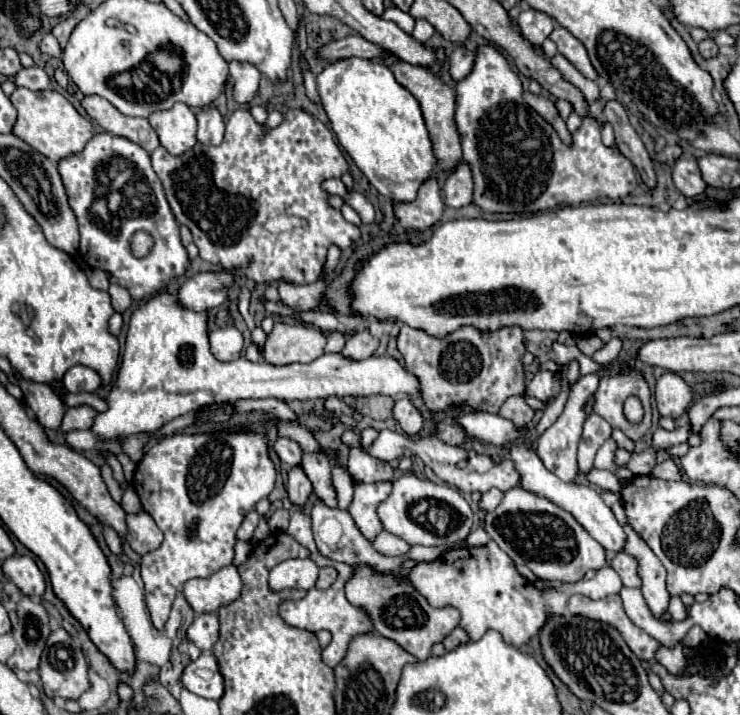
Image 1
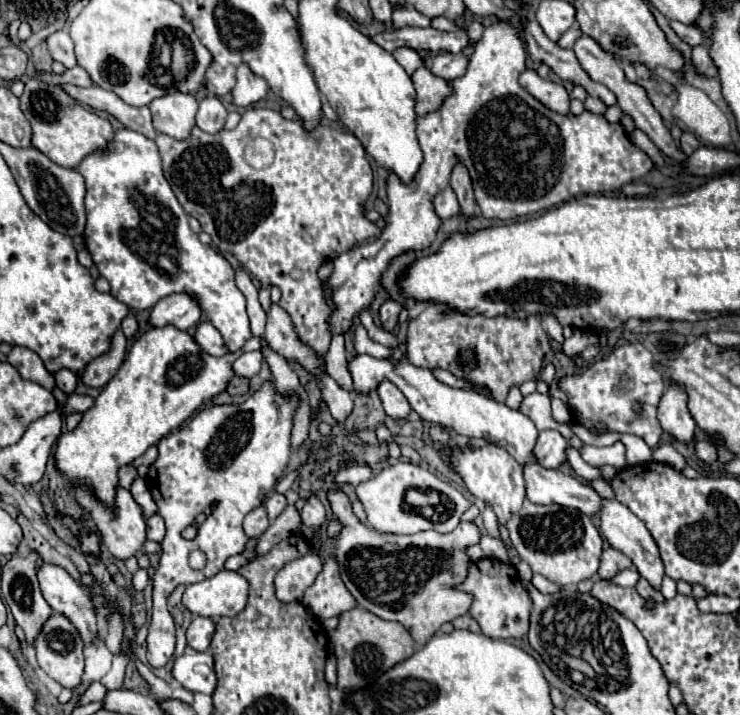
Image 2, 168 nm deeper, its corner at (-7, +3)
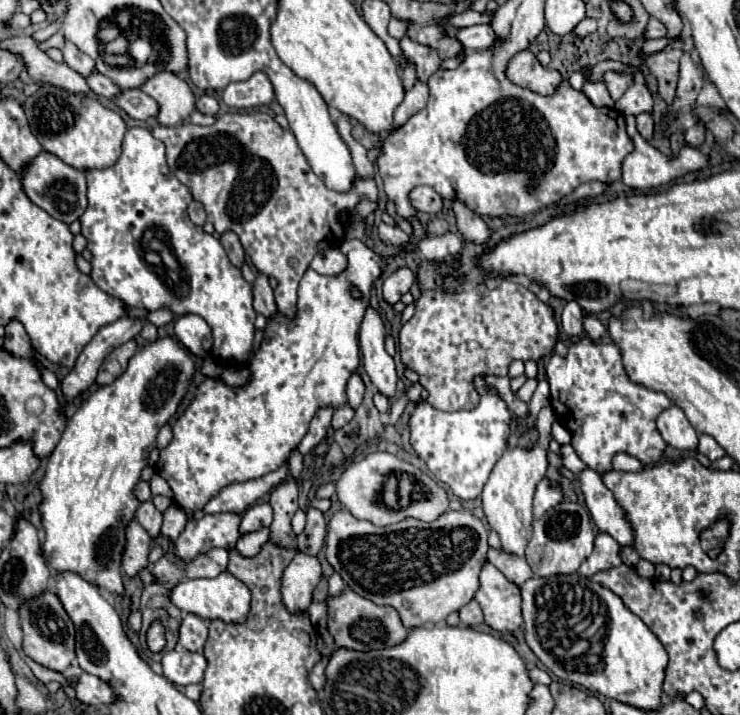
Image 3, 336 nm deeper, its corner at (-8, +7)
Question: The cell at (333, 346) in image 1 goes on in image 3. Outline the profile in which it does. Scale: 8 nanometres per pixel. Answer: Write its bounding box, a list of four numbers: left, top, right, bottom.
[347,373,365,409]

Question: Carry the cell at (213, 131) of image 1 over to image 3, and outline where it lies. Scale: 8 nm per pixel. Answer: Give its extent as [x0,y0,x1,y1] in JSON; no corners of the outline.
[197,95,219,115]

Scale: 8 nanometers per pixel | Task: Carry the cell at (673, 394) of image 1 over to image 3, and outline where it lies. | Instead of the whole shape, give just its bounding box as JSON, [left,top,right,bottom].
[657,405,699,451]

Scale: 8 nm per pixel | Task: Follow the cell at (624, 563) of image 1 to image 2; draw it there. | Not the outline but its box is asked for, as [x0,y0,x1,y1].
[598,547,632,577]

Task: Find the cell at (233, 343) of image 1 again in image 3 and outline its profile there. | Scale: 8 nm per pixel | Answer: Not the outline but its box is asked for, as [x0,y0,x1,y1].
[175,315,211,357]

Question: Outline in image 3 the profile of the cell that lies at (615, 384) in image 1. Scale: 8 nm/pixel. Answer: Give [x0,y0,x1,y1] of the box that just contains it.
[547,337,671,473]

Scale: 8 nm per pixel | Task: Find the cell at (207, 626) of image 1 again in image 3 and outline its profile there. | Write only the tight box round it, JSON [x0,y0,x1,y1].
[179,613,207,651]

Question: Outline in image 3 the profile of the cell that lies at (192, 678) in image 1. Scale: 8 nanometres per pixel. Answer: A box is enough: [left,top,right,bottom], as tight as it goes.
[161,649,207,685]

